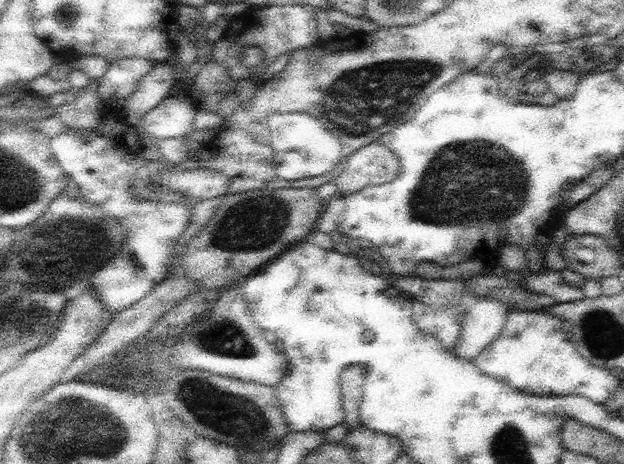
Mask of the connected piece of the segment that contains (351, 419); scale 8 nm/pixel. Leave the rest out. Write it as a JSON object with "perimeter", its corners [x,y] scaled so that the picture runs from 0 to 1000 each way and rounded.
{"perimeter":[[[567,784],[546,808],[548,909],[558,914],[561,925],[579,914],[574,875],[580,862],[580,823],[587,806],[583,789]]]}

